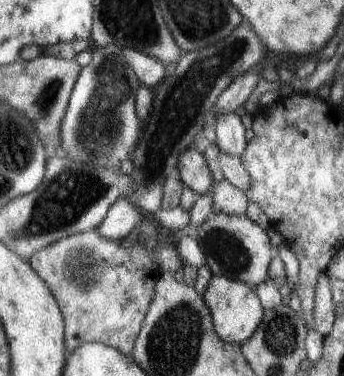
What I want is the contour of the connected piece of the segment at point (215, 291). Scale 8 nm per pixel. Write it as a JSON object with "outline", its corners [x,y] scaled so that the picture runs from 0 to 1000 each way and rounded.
{"outline":[[[622,734],[608,745],[590,798],[602,814],[628,888],[660,915],[701,918],[741,888],[770,835],[738,763],[709,750],[683,747],[651,734]]]}

